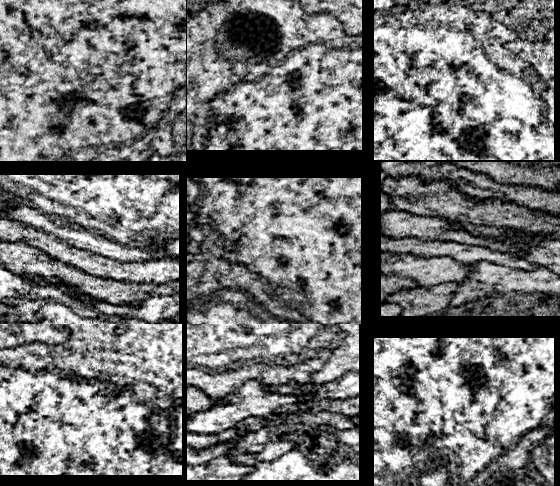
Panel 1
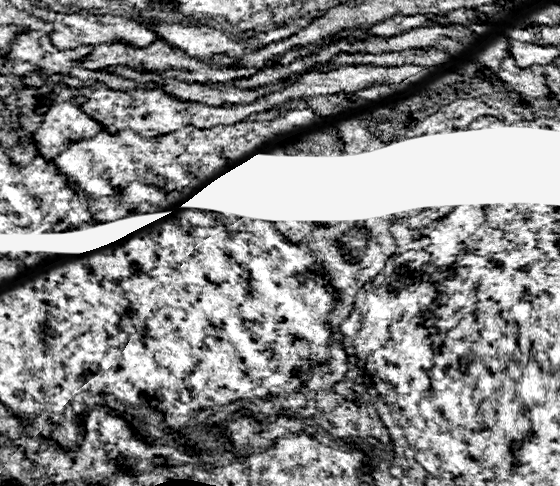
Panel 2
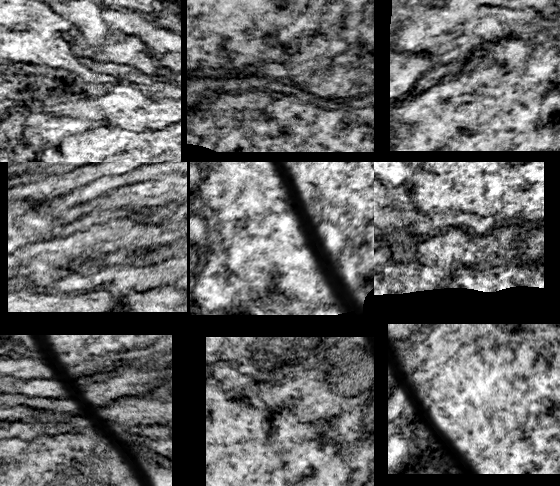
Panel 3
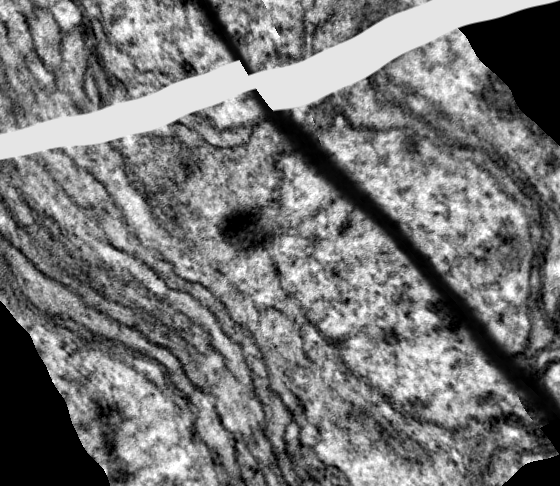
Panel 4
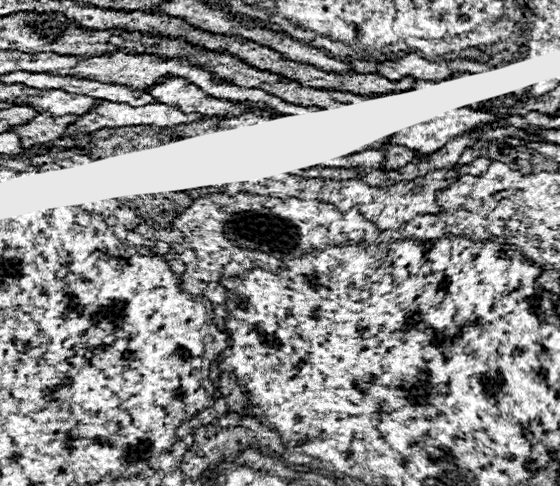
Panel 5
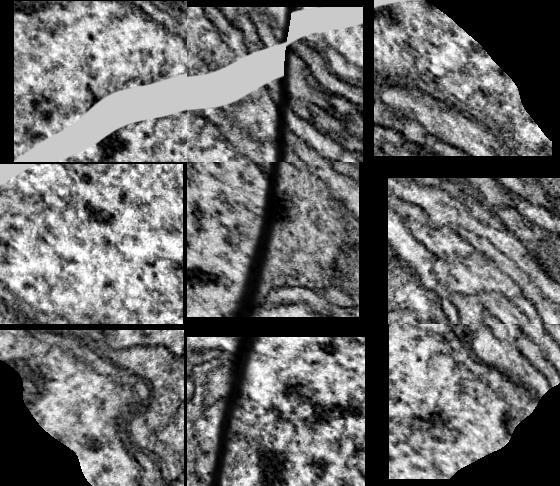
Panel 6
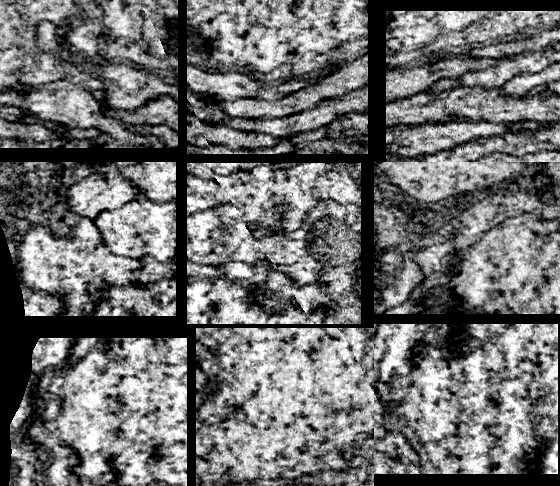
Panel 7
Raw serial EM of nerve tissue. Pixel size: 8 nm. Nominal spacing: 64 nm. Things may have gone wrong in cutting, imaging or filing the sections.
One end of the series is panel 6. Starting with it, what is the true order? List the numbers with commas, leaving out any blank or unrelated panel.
6, 4, 5, 1, 2, 7, 3

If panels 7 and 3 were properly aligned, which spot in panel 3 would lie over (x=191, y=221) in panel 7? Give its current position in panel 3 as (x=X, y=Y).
(x=164, y=133)

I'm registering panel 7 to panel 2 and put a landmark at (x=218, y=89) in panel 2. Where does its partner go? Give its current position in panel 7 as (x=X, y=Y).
(x=246, y=132)

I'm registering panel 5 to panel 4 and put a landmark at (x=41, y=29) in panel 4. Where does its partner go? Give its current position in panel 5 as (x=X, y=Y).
(x=5, y=119)

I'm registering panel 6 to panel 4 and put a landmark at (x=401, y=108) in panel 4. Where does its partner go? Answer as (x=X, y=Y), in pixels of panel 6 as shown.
(x=120, y=364)

